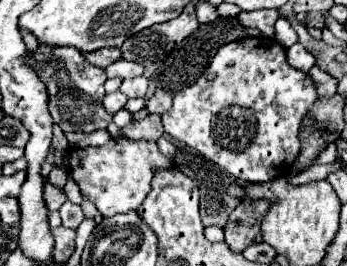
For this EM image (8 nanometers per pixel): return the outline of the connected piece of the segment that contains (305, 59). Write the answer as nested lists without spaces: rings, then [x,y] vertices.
[[[294,43],[292,47],[288,47],[288,49],[286,49],[286,57],[288,57],[288,63],[290,63],[294,69],[304,71],[304,73],[308,73],[308,71],[314,67],[314,63],[316,63],[314,55],[312,55],[302,43]]]

